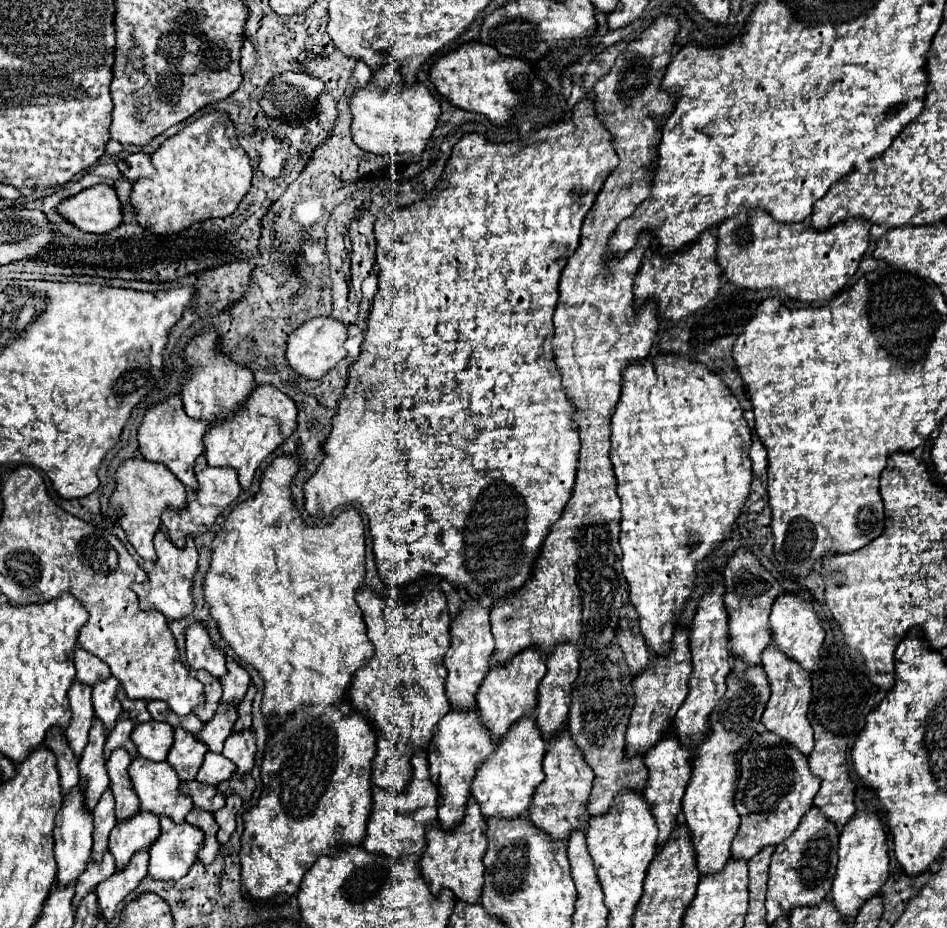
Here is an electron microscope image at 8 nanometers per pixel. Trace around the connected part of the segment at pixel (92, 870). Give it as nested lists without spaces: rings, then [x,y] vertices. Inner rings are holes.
[[[106,850],[102,856],[102,862],[94,862],[88,860],[84,872],[78,876],[76,880],[76,896],[74,896],[74,908],[78,906],[78,902],[86,896],[86,892],[92,892],[100,882],[104,882],[106,878],[110,878],[116,872],[116,864],[114,864],[114,856]]]

